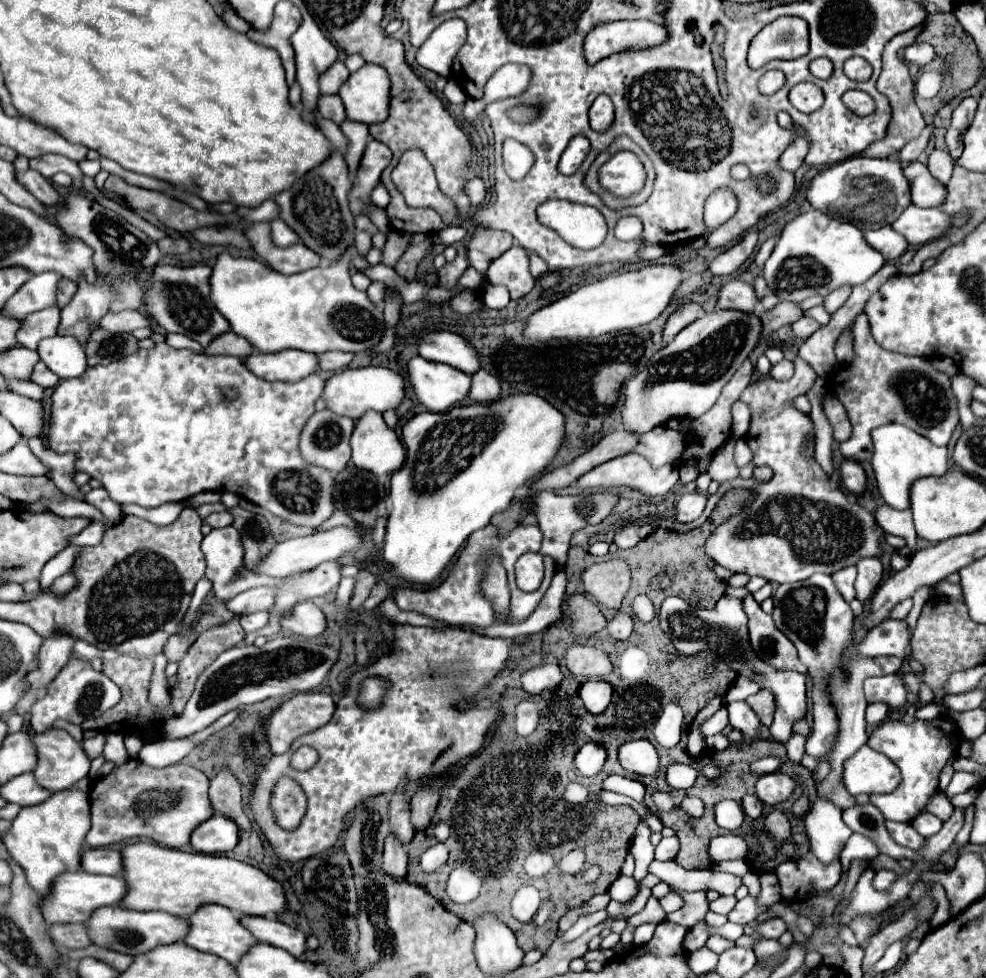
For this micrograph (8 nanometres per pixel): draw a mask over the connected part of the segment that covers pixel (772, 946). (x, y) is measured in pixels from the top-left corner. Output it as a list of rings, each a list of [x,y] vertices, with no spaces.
[[[760,939],[754,943],[754,953],[760,961],[760,957],[768,957],[768,955],[776,955],[776,953],[786,953],[788,949],[784,949],[778,940]]]

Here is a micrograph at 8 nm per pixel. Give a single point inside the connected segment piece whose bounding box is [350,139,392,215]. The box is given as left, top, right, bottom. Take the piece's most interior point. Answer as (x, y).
(377, 156)

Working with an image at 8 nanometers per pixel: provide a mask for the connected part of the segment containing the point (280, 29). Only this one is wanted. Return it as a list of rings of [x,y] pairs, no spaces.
[[[280,1],[274,9],[274,19],[270,29],[266,31],[258,31],[258,29],[250,29],[246,35],[266,47],[274,47],[282,59],[284,71],[286,71],[286,81],[288,85],[294,83],[294,49],[290,43],[290,37],[294,35],[294,31],[298,29],[302,17],[300,11],[290,3],[290,1]]]

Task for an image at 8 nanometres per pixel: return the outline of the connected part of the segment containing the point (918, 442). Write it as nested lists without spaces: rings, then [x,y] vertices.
[[[888,423],[880,425],[872,431],[872,441],[874,441],[874,453],[872,453],[872,469],[876,475],[876,483],[880,489],[882,499],[886,505],[894,509],[908,509],[910,507],[910,485],[912,481],[928,475],[944,475],[948,469],[948,457],[946,457],[946,447],[938,447],[926,437],[918,435],[916,431],[898,425],[898,423]]]

